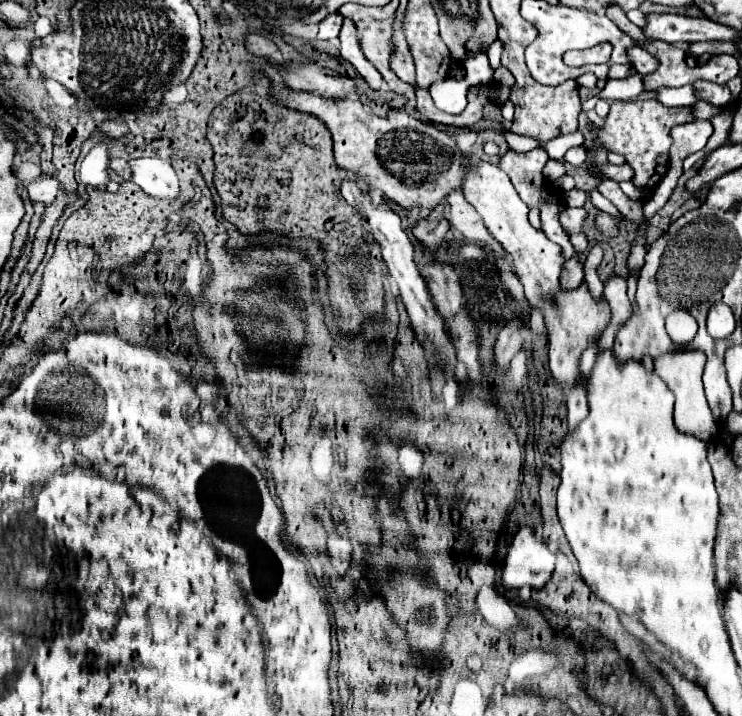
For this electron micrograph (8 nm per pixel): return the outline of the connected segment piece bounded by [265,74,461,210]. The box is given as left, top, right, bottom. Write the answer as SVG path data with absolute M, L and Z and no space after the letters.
M265 74L265 78L271 86L269 100L273 104L311 114L325 124L325 128L331 132L333 156L335 156L337 166L357 172L369 186L381 190L389 200L397 202L399 206L403 206L403 208L419 206L421 210L433 210L453 188L461 188L461 150L457 148L457 142L449 138L449 132L445 132L425 120L413 118L407 112L389 112L385 118L379 118L379 116L371 114L369 110L365 110L365 106L359 100L323 98L321 94L315 94L315 92L293 90L293 88L285 86L283 82L271 80L267 74Z

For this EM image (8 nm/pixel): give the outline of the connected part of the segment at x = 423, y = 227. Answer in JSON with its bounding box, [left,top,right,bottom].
[413,218,449,252]

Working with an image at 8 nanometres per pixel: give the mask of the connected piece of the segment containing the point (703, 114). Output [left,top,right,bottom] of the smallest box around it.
[692,101,725,120]

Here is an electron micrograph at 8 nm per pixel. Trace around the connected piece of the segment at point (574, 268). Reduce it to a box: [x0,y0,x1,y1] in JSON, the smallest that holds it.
[561,258,583,290]

